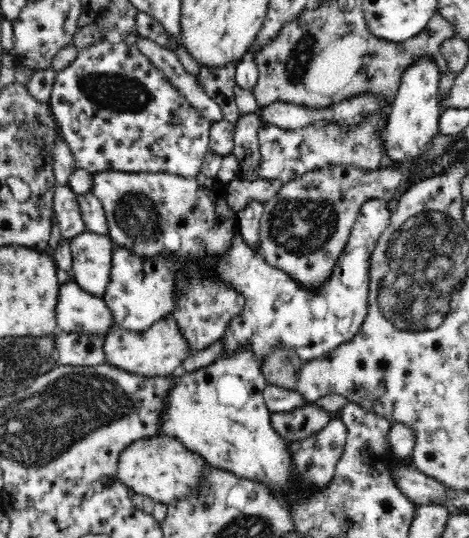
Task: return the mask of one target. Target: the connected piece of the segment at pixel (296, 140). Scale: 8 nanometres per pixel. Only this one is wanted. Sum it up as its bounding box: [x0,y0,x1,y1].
[255,115,386,184]

